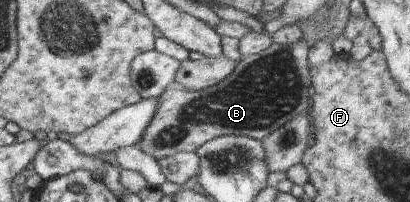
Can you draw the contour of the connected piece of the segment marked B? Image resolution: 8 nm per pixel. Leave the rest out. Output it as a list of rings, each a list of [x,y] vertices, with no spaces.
[[[303,37],[290,46],[272,43],[258,54],[241,57],[231,74],[220,80],[218,84],[201,88],[198,92],[188,92],[174,82],[159,97],[156,97],[158,108],[134,148],[148,154],[152,160],[160,160],[176,152],[195,151],[205,142],[220,135],[244,135],[254,140],[264,140],[264,136],[284,126],[294,117],[307,114],[308,99],[311,98],[308,94],[310,69],[306,61],[307,50]]]

